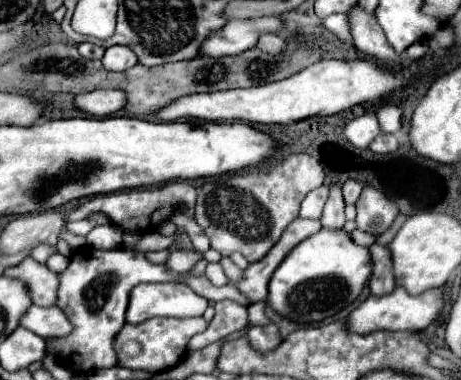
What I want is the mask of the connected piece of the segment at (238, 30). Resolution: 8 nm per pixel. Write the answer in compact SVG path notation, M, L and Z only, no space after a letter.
M259 17L259 19L237 19L229 21L225 27L213 31L199 49L199 57L221 57L221 55L239 55L253 45L261 33L287 31L279 17Z

